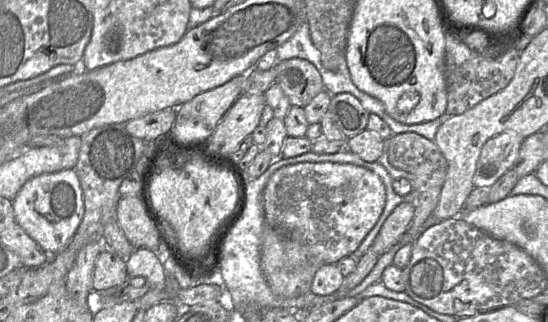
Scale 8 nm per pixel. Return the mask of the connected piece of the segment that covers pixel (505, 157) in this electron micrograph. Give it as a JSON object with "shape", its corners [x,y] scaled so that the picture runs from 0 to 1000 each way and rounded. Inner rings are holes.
{"shape":[[[940,410],[914,413],[892,432],[878,463],[863,553],[865,581],[896,581],[936,525],[954,435]]]}

